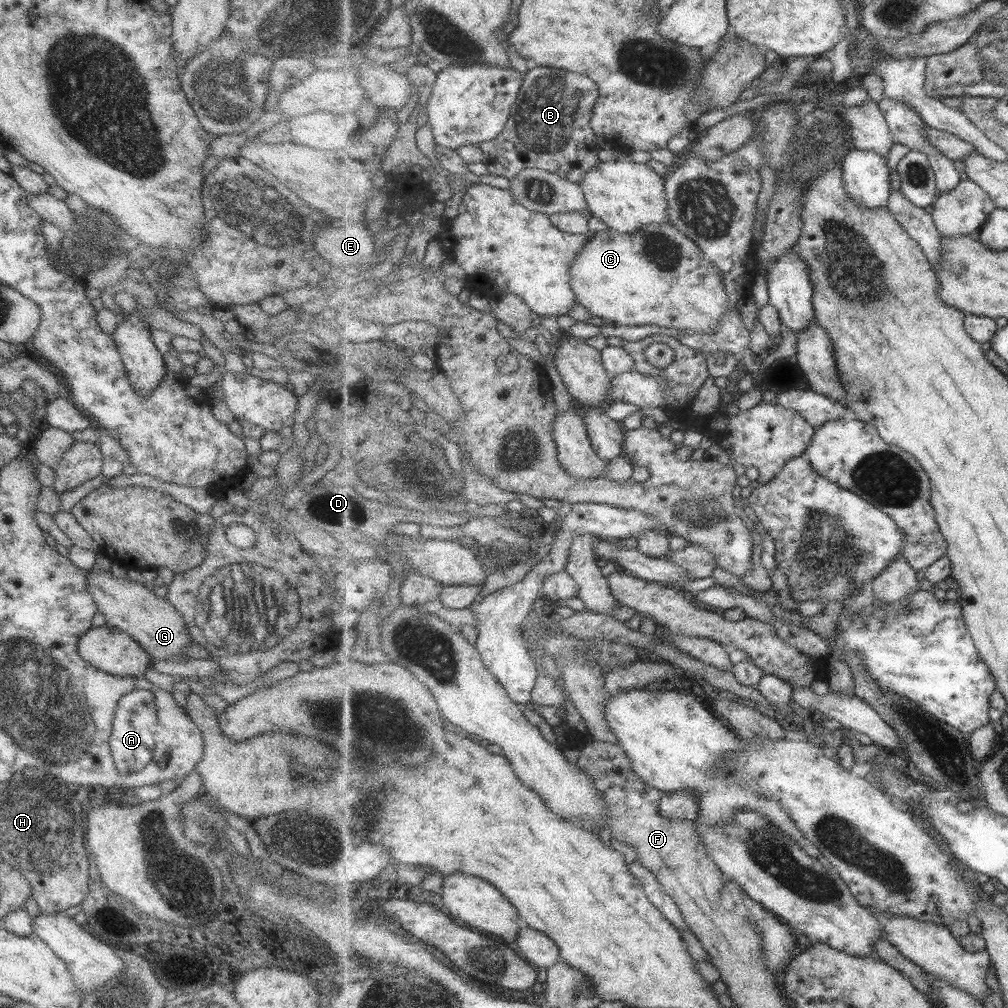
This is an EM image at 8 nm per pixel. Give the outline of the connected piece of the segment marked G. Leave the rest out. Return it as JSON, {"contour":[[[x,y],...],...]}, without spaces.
{"contour":[[[86,571],[84,580],[86,591],[92,596],[96,612],[104,616],[105,624],[128,634],[140,644],[152,660],[169,657],[187,657],[182,651],[192,644],[185,621],[163,597],[156,596],[152,589],[139,581],[115,578],[110,571]]]}

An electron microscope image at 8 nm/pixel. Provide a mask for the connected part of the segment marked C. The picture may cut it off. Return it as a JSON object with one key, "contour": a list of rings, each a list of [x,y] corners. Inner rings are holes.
{"contour":[[[670,221],[648,224],[631,234],[604,229],[590,235],[570,266],[572,289],[588,312],[615,325],[657,325],[666,329],[710,333],[729,310],[729,295],[721,271],[683,231]]]}

